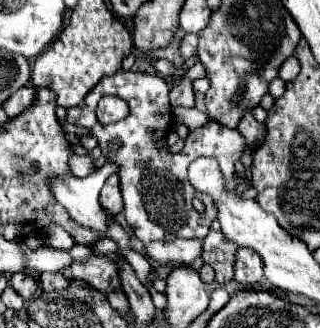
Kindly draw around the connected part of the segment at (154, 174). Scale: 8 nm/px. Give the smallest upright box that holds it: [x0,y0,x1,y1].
[67,71,247,243]

